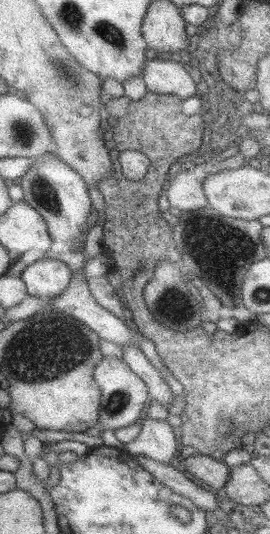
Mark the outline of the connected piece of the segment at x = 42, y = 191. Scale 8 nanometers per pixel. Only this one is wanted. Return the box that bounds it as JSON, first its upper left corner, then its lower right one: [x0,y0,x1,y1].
[19,152,92,251]

